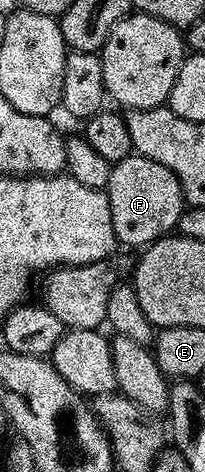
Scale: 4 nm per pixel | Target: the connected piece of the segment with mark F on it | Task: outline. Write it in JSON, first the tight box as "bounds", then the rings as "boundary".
{"bounds":[106,153,186,249],"boundary":[[[135,153],[112,164],[106,190],[116,241],[123,246],[125,243],[128,247],[143,249],[157,239],[171,236],[177,230],[181,213],[186,210],[184,190],[178,177],[174,177],[166,165],[158,165],[158,161],[150,161]]]}

